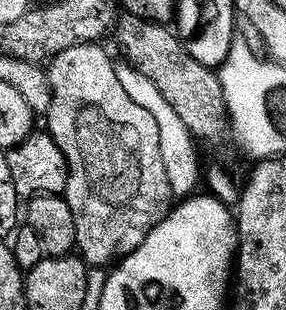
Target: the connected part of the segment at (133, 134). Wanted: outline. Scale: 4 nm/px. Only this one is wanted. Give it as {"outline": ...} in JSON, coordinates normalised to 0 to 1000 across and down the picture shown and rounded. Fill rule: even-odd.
{"outline":[[[318,139],[231,152],[178,190],[175,281],[182,284],[182,329],[161,368],[161,387],[168,387],[161,426],[189,448],[189,461],[203,461],[217,500],[231,500],[238,587],[217,632],[245,668],[245,681],[259,681],[266,803],[276,826],[290,829],[311,861],[378,861],[395,848],[416,845],[420,832],[437,829],[444,816],[465,816],[497,784],[497,771],[510,771],[510,758],[587,690],[591,674],[608,658],[598,603],[584,584],[580,539],[570,535],[566,519],[552,397],[542,394],[538,374],[524,371],[524,358],[510,358],[510,348],[490,345],[483,332],[469,332],[455,319],[455,306],[441,300],[437,284],[416,268],[413,242],[406,239],[409,200],[378,187],[378,171],[360,158],[357,145],[350,139]]]}

